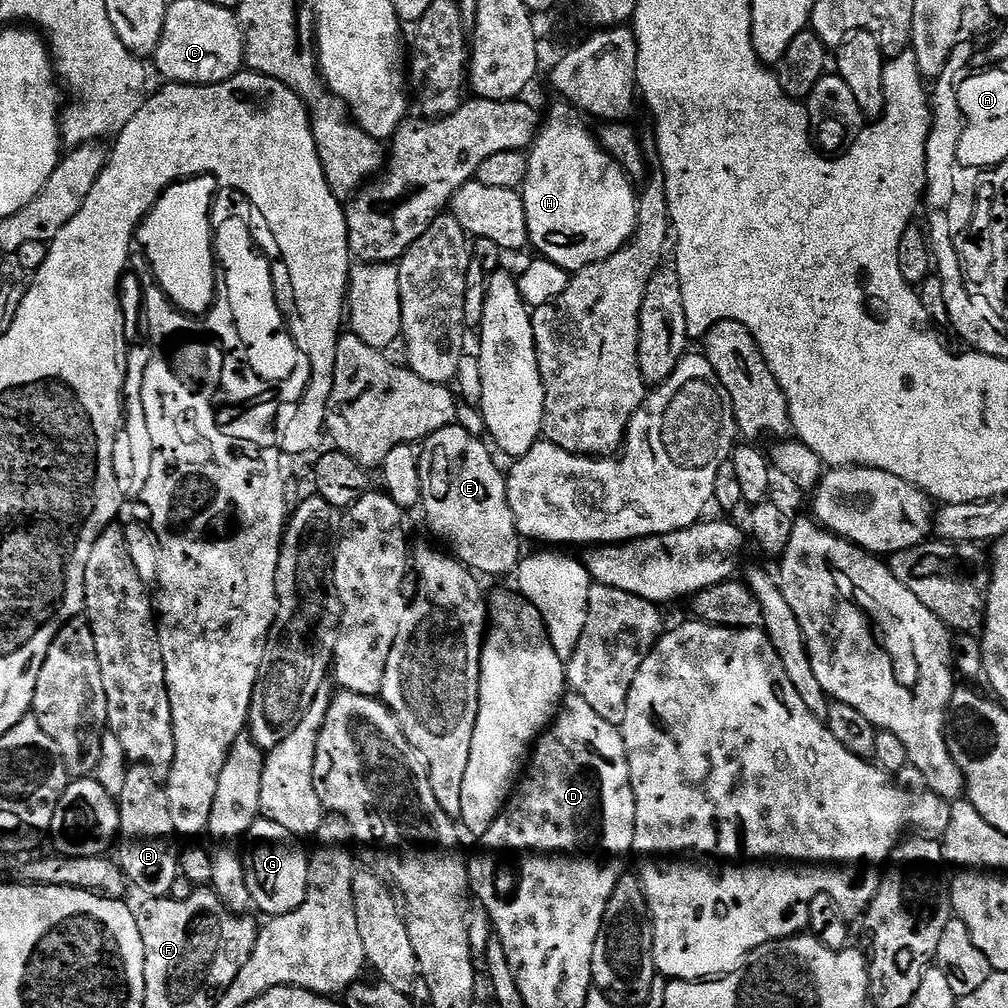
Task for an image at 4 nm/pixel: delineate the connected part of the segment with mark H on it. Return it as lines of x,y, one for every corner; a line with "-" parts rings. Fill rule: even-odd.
571,107
568,108
554,109
552,121
541,127
539,136
532,143
527,153
528,173
522,195
531,247
536,247
543,259
565,268
569,274
575,274
587,264
597,264
610,258
632,239
636,232
638,196
635,191
632,193
634,184
628,173
601,146
599,139
588,133
587,126
579,120
581,117

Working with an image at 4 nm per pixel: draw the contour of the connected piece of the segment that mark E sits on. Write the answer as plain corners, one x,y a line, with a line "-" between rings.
459,423
438,430
423,441
420,452
420,504
428,515
428,524
440,540
449,544
451,555
473,573
485,572
488,576
504,576
515,573
521,559
522,537
516,531
516,519
508,501
508,482
505,473
488,453
489,445
471,436

